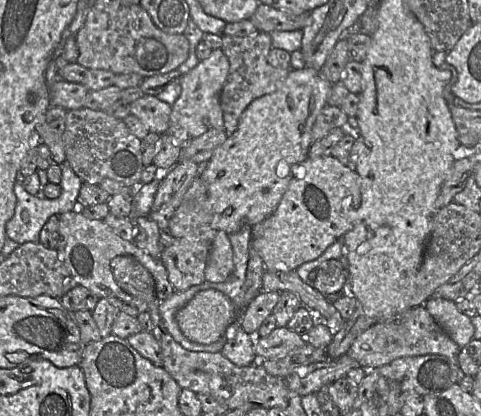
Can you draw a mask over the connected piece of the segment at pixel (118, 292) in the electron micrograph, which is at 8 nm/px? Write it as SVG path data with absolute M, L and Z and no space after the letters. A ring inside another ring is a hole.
M79 209L59 215L57 252L70 277L77 285L87 288L99 299L107 299L120 312L130 316L137 318L140 313L147 311L147 304L124 292L117 285L110 265L115 257L122 255L135 257L153 276L156 285L156 297L159 301L166 300L175 292L161 259L153 258L137 247L134 242L126 241L119 237L103 220L86 218Z

